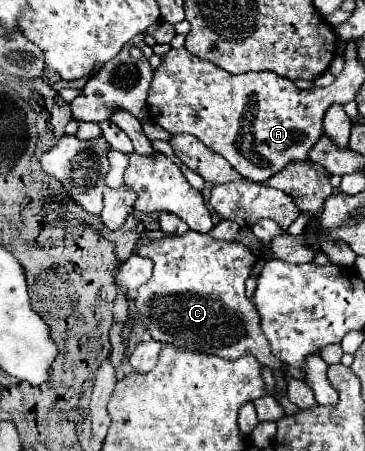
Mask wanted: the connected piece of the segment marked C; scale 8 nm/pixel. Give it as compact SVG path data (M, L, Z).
M189 230L183 236L155 240L153 244L143 246L139 254L151 258L155 264L153 276L139 288L135 298L139 316L155 340L227 360L255 356L261 366L283 372L291 402L301 410L317 406L313 390L303 380L295 380L285 372L283 362L273 358L269 342L259 330L259 314L245 296L245 280L257 258L243 242L215 240L209 234Z

